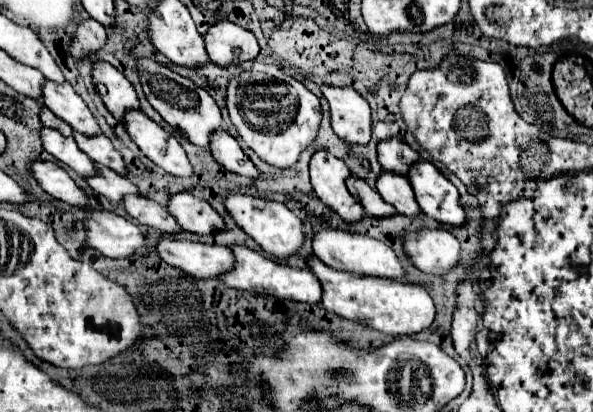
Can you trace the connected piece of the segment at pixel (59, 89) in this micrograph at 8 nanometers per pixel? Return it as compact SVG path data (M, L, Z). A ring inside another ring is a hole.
M45 82L43 88L43 104L61 120L65 120L75 132L85 136L97 136L99 124L83 98L71 88L71 84L53 84Z

